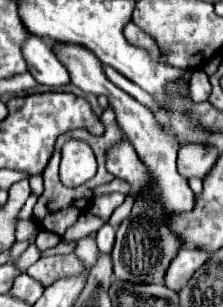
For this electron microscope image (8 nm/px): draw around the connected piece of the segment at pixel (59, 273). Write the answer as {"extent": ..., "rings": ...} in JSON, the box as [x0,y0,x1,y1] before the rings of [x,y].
{"extent":[27,253,85,287],"rings":[[[71,253],[71,255],[53,255],[53,257],[41,257],[33,267],[27,269],[27,275],[35,277],[41,281],[45,287],[63,279],[63,277],[73,277],[81,275],[85,271],[83,261]]]}

